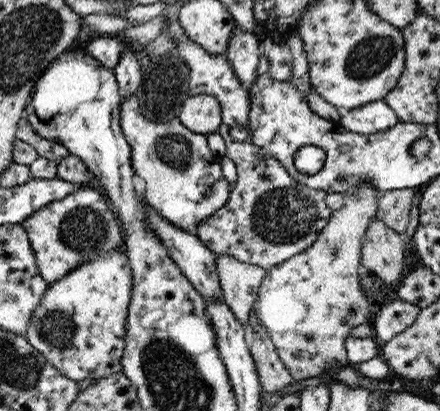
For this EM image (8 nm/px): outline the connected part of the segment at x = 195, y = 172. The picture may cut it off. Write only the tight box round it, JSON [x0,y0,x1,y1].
[122,95,230,234]

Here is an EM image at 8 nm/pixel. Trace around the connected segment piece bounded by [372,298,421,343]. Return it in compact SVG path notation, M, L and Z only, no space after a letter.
M395 298L383 305L381 312L375 317L372 324L374 335L379 336L386 343L389 342L394 336L409 328L420 311L421 308L418 306Z

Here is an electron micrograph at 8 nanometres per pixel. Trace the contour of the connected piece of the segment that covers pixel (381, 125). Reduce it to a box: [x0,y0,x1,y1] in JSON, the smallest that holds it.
[338,101,400,135]

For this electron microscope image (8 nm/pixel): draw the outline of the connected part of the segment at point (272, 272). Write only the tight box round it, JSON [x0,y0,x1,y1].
[253,182,380,380]

